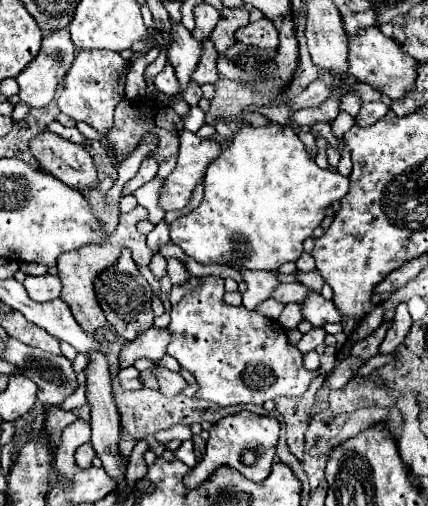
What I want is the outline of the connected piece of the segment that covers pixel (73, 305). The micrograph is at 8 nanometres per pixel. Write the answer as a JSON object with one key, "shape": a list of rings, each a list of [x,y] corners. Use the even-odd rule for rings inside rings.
{"shape":[[[136,206],[132,212],[120,214],[118,230],[110,234],[106,244],[102,244],[102,246],[86,246],[86,248],[80,248],[80,250],[74,250],[74,252],[68,252],[68,254],[60,256],[60,260],[58,260],[58,276],[62,280],[60,300],[64,300],[70,306],[74,318],[78,320],[78,324],[86,332],[96,332],[96,330],[106,326],[104,312],[102,312],[102,308],[100,308],[100,304],[96,300],[94,282],[96,282],[96,276],[100,276],[100,272],[104,272],[104,268],[110,268],[112,264],[116,264],[116,260],[120,258],[122,248],[128,248],[132,252],[132,260],[138,266],[148,266],[150,264],[154,252],[152,252],[152,248],[148,248],[146,236],[140,234],[138,228],[136,228],[136,224],[146,220],[146,218],[148,218],[148,212],[142,206]]]}

